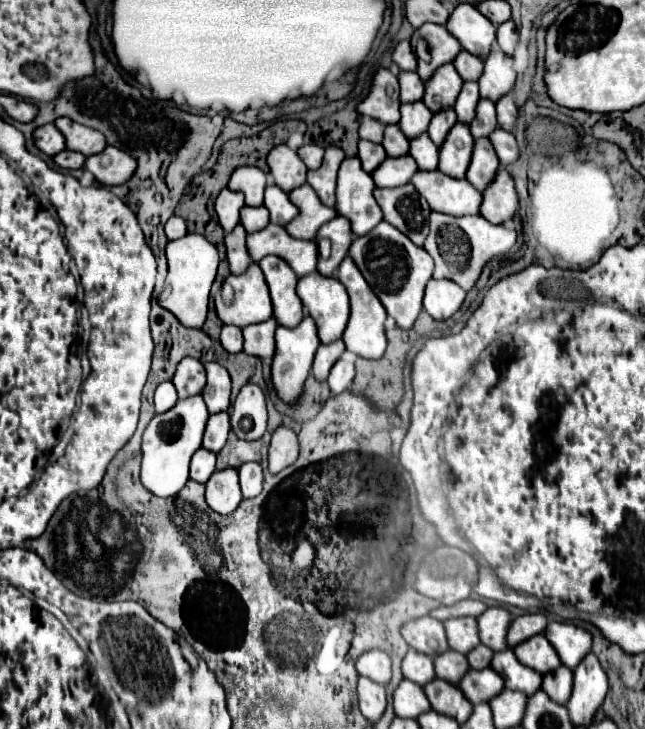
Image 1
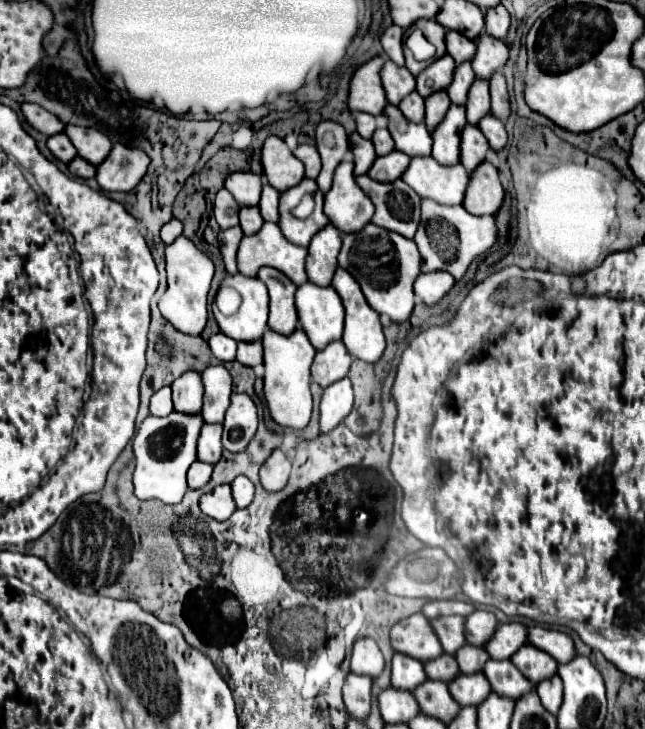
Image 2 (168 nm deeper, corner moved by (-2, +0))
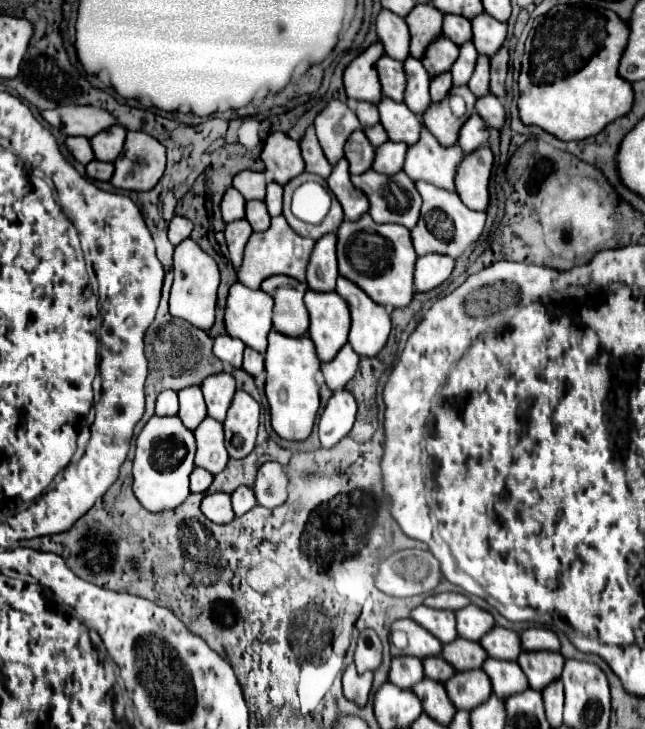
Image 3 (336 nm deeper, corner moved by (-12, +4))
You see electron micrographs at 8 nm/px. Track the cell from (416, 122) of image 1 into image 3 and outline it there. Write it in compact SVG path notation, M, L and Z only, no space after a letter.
M408 56L404 60L404 70L408 74L408 88L406 88L406 96L404 96L404 104L418 116L422 116L428 106L432 104L430 100L430 76L428 72L424 70L422 62Z

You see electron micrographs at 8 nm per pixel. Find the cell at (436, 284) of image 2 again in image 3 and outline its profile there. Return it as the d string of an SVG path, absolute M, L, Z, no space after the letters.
M428 254L416 260L414 270L414 286L418 292L428 292L440 286L444 280L450 278L454 270L454 260L442 254Z

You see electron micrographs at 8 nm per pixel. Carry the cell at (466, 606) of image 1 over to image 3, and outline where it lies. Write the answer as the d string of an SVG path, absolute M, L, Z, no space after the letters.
M444 592L444 594L428 596L428 598L424 600L424 604L430 606L430 608L446 608L446 610L454 610L454 612L456 612L456 610L468 606L470 600L468 600L468 596L458 594L458 592Z

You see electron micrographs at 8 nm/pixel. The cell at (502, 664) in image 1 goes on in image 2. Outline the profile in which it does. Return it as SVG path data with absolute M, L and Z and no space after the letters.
M488 660L482 674L486 674L492 690L504 698L516 700L534 688L510 660Z

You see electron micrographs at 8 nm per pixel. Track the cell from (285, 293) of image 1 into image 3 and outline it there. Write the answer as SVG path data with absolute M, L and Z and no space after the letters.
M270 276L260 286L272 294L274 306L274 330L288 336L304 336L308 332L308 310L304 306L304 292L308 286L290 276Z

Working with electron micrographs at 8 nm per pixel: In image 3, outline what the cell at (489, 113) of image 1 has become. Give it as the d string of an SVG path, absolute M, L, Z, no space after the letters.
M478 56L478 64L476 64L476 70L468 82L468 88L472 90L472 94L476 98L490 94L490 60L488 58Z

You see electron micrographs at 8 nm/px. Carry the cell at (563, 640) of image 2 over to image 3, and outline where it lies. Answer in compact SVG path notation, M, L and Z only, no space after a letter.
M528 628L520 634L524 650L552 650L560 652L560 642L556 632L546 628Z

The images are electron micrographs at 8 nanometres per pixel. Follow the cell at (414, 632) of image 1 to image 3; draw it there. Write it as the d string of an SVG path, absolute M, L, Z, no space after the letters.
M402 618L396 620L392 624L392 630L404 630L408 634L408 646L404 650L392 648L392 654L408 654L408 656L415 656L416 658L428 658L428 656L440 656L444 644L430 634L426 628L422 628L418 622L414 622L412 618Z

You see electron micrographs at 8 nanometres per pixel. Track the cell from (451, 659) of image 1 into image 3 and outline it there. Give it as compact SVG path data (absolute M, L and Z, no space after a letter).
M434 656L434 658L424 658L424 674L430 678L430 680L436 680L436 682L448 682L448 678L452 678L456 674L454 666L444 662L442 656Z

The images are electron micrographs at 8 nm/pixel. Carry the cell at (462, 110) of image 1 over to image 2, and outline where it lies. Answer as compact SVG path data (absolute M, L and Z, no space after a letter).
M462 62L462 66L454 68L454 78L452 78L450 86L446 88L446 92L454 104L466 102L466 94L468 94L470 84L474 82L474 78L476 78L476 74L474 74L470 62Z

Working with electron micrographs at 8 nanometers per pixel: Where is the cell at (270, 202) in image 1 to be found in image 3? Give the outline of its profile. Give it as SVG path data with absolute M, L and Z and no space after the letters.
M270 182L268 184L268 192L266 192L266 206L268 206L268 214L270 216L278 216L282 214L282 192L284 188L276 182Z

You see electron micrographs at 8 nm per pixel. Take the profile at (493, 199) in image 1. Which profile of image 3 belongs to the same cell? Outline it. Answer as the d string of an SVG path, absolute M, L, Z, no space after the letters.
M488 146L478 148L468 154L460 164L456 174L456 194L466 202L470 210L486 212L490 204L490 172L494 164L494 154Z

